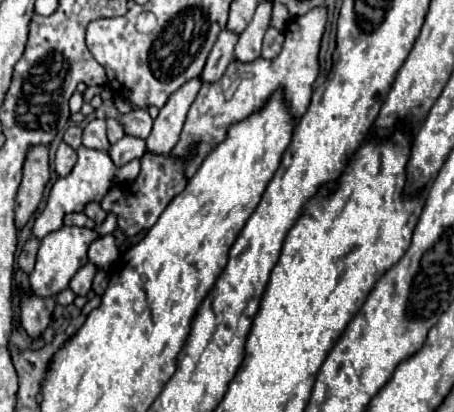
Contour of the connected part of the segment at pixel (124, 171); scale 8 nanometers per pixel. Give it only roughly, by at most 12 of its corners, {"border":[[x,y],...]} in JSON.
{"border":[[77,149],[77,165],[51,187],[33,235],[63,227],[63,217],[101,201],[111,179],[131,183],[139,161],[115,167],[105,151]]}

